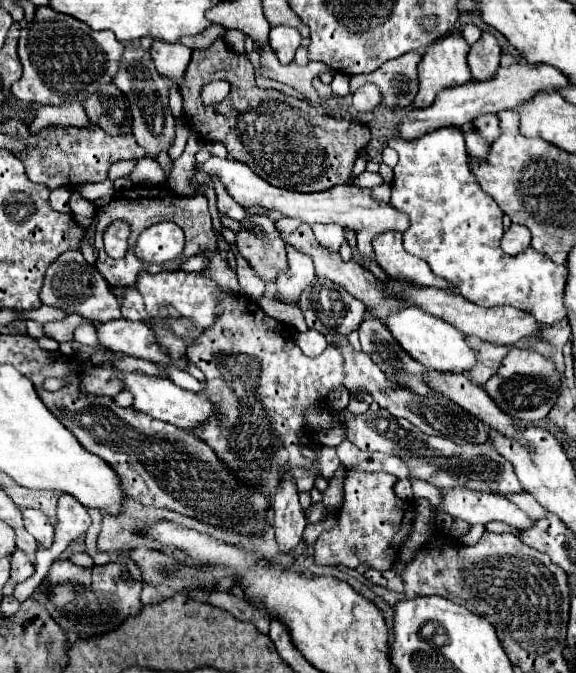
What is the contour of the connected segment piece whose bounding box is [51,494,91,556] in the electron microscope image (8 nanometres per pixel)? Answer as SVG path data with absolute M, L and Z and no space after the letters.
M61 494L57 504L57 524L55 524L55 542L53 552L59 556L71 542L79 540L87 528L91 526L91 518L87 508L75 498Z

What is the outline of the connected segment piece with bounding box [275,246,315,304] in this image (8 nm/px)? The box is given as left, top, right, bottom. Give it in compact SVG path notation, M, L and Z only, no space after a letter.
M287 246L287 258L289 268L277 276L275 288L277 294L285 298L285 302L297 304L303 288L315 278L315 268L311 258L307 258L307 254L299 254L293 246Z

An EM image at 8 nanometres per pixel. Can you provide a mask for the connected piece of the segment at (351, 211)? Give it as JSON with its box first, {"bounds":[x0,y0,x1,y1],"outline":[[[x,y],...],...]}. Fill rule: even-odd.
{"bounds":[203,158,409,258],"outline":[[[209,158],[203,164],[203,170],[207,174],[217,172],[221,182],[225,184],[225,188],[229,190],[229,194],[241,204],[241,206],[263,206],[269,210],[277,210],[283,212],[289,218],[299,218],[305,224],[315,224],[315,222],[335,222],[341,226],[349,226],[353,230],[357,230],[357,246],[359,246],[359,254],[361,258],[375,258],[373,254],[373,246],[371,240],[381,234],[383,230],[399,230],[405,232],[409,222],[405,214],[397,214],[397,210],[389,204],[383,202],[375,202],[371,198],[371,190],[369,188],[357,188],[353,184],[341,184],[341,186],[333,186],[331,190],[325,192],[315,192],[315,194],[301,194],[301,192],[291,192],[291,190],[283,190],[283,188],[275,188],[269,182],[265,182],[263,178],[259,178],[249,166],[237,162],[237,160],[223,160],[223,158]]]}

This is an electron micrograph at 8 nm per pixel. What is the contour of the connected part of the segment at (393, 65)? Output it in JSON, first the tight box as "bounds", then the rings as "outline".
{"bounds":[365,52,421,108],"outline":[[[407,52],[401,58],[389,60],[379,70],[365,76],[381,90],[383,94],[381,106],[385,108],[413,106],[419,90],[419,80],[417,80],[419,60],[421,56],[417,52]]]}

